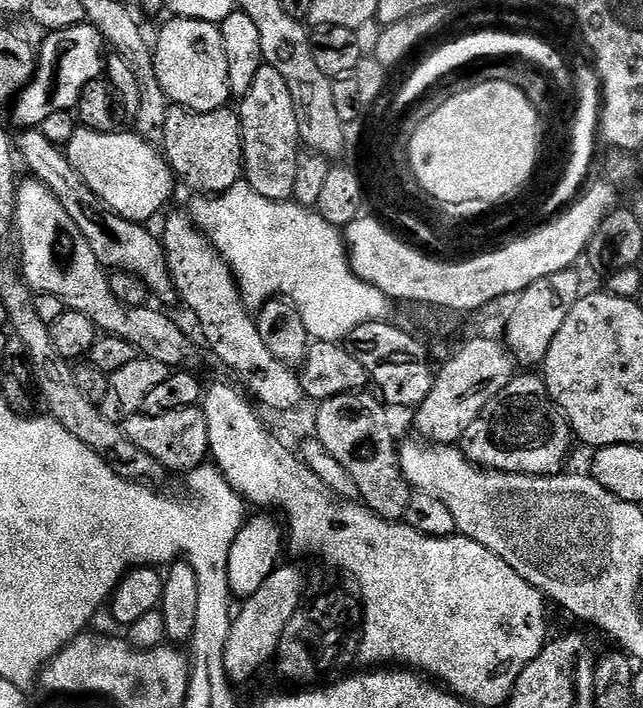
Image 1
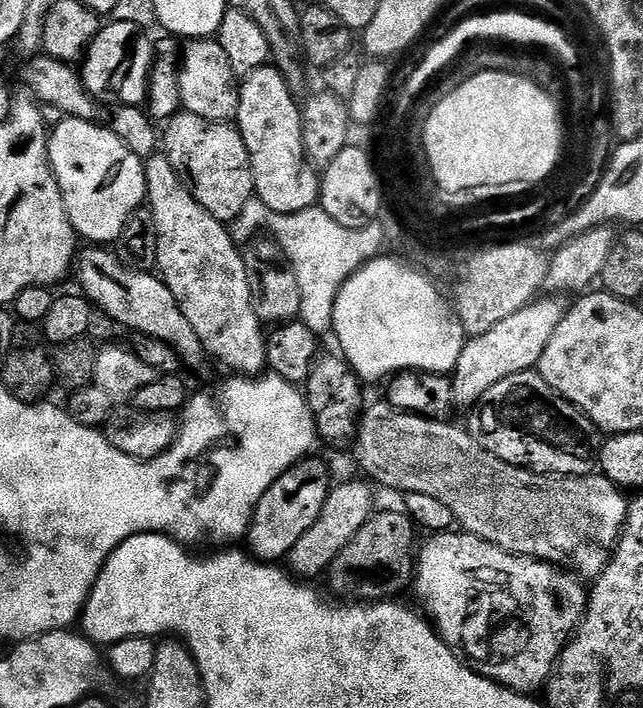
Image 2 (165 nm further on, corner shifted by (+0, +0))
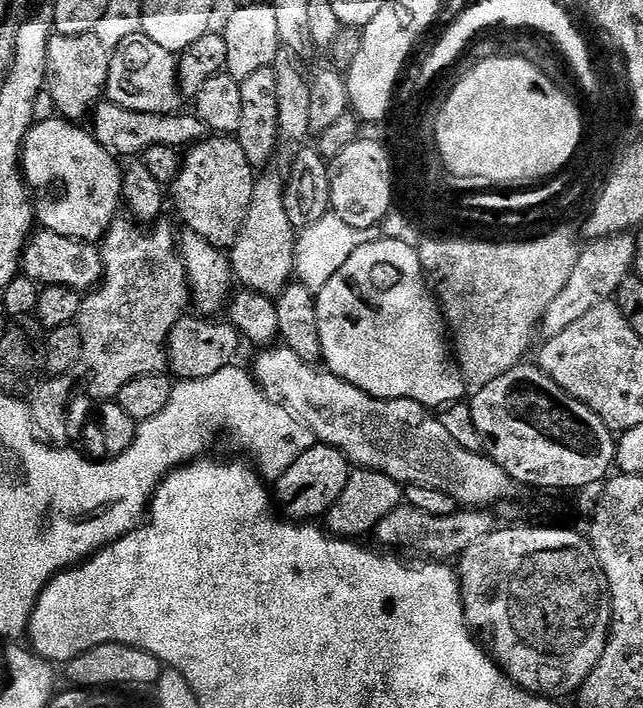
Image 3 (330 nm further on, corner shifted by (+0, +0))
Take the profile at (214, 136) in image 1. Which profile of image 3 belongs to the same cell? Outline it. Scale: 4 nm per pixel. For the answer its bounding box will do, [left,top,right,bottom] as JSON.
[170,134,256,250]

